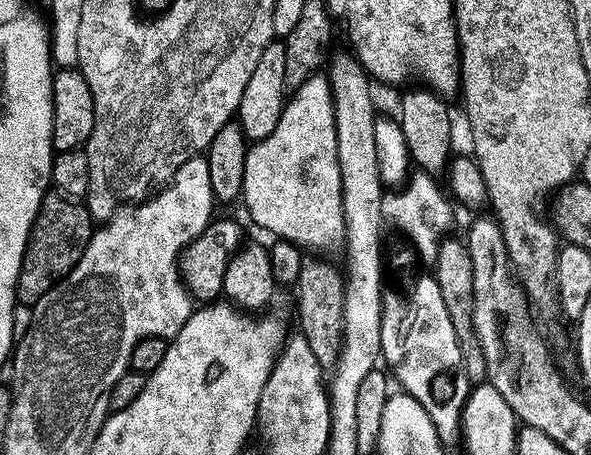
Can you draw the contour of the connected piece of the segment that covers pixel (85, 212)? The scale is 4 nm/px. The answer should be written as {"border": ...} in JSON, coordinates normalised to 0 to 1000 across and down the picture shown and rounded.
{"border":[[[85,422],[74,433],[71,457],[61,477],[47,543],[41,556],[41,587],[34,600],[30,655],[36,666],[66,664],[78,642],[113,611],[139,571],[159,512],[159,481],[147,451],[100,422]]]}

